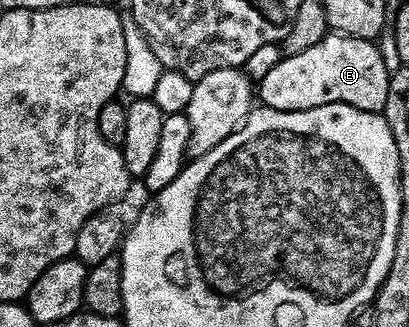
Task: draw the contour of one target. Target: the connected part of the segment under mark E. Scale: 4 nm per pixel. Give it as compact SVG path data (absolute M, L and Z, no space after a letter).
M330 34L319 42L315 42L311 50L303 50L294 56L282 55L275 70L267 70L265 77L259 81L259 100L266 108L284 112L318 108L324 104L350 104L352 108L358 108L364 112L381 112L387 102L390 75L383 62L380 47L374 41Z

